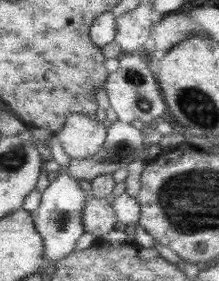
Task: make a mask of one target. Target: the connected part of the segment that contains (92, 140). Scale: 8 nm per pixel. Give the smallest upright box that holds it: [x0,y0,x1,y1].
[57,114,110,159]

